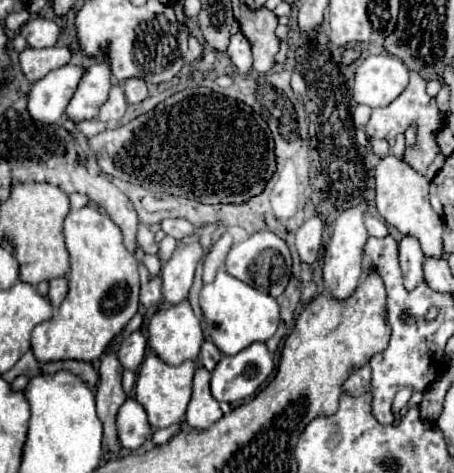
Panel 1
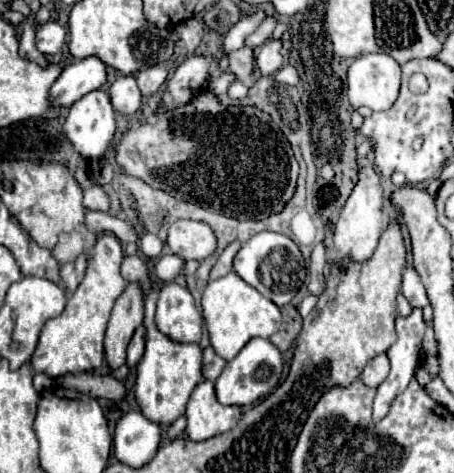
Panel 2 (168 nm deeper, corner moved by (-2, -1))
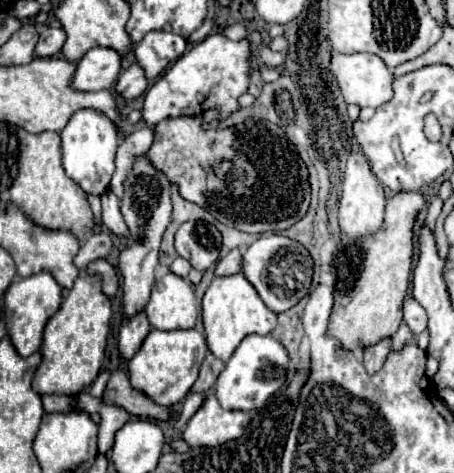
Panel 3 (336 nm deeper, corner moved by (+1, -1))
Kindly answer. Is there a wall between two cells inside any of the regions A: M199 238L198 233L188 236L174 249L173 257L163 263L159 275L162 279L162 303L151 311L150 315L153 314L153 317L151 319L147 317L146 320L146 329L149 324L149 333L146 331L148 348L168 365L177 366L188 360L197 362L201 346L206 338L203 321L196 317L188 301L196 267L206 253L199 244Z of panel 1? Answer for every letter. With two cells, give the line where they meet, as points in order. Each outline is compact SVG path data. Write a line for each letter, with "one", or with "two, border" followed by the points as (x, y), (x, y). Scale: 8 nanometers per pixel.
A: two, border (187, 299), (185, 298), (174, 304), (159, 307)

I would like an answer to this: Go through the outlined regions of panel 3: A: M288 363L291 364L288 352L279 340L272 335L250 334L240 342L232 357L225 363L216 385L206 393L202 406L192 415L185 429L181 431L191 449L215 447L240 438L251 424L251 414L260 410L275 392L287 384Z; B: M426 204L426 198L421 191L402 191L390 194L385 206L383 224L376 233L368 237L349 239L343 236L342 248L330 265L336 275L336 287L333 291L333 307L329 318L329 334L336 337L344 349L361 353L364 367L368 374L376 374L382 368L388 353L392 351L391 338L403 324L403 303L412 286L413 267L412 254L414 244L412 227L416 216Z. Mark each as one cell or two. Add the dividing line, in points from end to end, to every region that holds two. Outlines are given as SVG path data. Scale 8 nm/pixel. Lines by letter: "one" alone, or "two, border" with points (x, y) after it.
A: two, border (211, 390), (214, 392), (218, 403), (224, 409), (240, 409), (249, 413)
B: two, border (390, 338), (384, 337), (359, 351)

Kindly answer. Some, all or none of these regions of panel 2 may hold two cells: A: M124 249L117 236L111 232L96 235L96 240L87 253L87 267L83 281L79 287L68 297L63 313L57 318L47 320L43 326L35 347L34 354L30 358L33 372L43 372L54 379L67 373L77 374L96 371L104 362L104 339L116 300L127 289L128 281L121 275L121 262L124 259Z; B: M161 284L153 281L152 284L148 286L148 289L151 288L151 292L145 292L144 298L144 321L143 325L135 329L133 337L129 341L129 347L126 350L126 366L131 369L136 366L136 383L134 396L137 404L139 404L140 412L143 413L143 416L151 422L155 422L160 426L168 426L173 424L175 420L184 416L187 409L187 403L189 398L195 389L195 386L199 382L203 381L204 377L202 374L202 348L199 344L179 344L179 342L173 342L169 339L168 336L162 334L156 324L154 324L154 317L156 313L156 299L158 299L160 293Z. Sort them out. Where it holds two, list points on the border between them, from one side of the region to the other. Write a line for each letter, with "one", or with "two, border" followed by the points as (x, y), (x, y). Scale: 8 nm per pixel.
A: one
B: two, border (143, 324), (145, 331), (144, 352), (136, 365)

